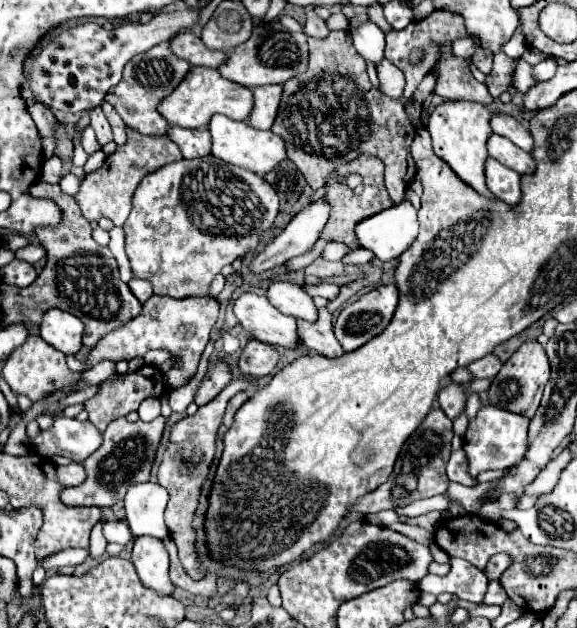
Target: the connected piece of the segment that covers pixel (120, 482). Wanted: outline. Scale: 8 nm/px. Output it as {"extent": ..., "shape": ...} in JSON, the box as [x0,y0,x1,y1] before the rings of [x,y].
{"extent":[62,417,166,507],"shape":[[[124,417],[114,419],[104,431],[104,443],[98,451],[94,451],[82,465],[86,469],[86,479],[76,487],[66,487],[62,491],[62,501],[66,505],[96,505],[96,507],[112,507],[124,499],[128,485],[144,483],[150,479],[150,469],[154,463],[156,449],[160,445],[166,417],[156,417],[150,423],[136,421],[130,423]]]}

